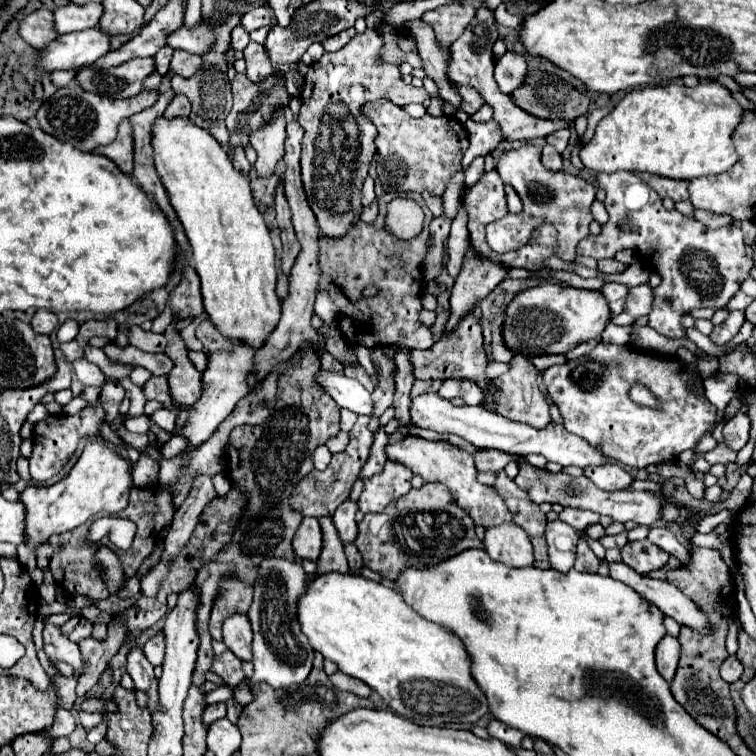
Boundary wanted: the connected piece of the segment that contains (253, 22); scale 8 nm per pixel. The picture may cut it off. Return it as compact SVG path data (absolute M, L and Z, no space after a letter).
M258 7L258 9L248 11L248 13L240 19L240 25L246 27L246 31L254 31L254 29L260 29L260 27L268 27L270 21L272 21L270 9Z

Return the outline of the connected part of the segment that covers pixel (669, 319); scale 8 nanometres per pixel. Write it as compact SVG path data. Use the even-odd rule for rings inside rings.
M600 173L598 183L606 191L604 207L610 219L602 227L600 235L588 235L582 239L576 253L582 257L604 259L614 257L626 247L636 249L640 257L662 275L660 287L654 289L656 303L652 305L650 313L652 329L666 337L684 337L680 319L690 309L726 307L726 303L736 295L742 281L748 279L750 269L754 267L752 257L744 253L744 235L738 223L726 225L722 229L710 229L694 217L678 213L676 209L666 211L662 207L660 195L656 195L656 191L650 189L636 173Z

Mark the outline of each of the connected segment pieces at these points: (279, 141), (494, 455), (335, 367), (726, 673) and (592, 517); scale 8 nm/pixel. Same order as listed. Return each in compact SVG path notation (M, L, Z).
M276 111L276 115L272 115L272 121L268 121L264 127L260 127L260 131L254 131L250 135L250 145L258 153L254 167L256 173L262 177L272 175L284 155L284 127L284 111Z
M486 449L478 451L474 455L474 463L478 471L502 471L510 461L522 461L518 455L508 455L496 449Z
M328 351L322 353L320 363L322 363L322 371L332 371L332 373L342 373L344 371L344 367L332 355L328 355Z
M728 655L726 661L724 661L722 667L720 667L720 675L722 675L722 679L724 679L726 683L738 681L740 675L742 675L742 663L740 663L734 655Z
M564 509L562 513L558 513L558 519L572 525L576 531L582 531L588 525L598 523L600 515L596 515L594 511L584 511L584 509Z

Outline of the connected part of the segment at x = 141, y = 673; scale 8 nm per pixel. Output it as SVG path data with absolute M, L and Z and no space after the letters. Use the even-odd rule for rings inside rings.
M134 647L128 653L128 675L132 677L134 685L138 691L144 691L148 695L148 711L156 711L156 707L160 705L160 699L156 695L156 677L154 677L154 667L148 663L148 659L144 657L142 649Z

